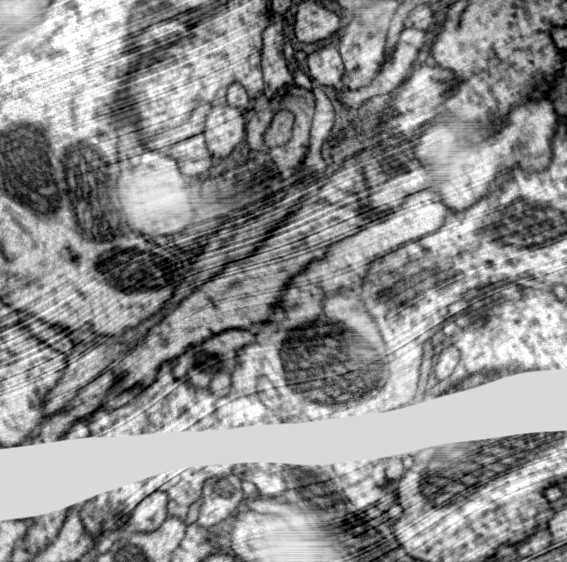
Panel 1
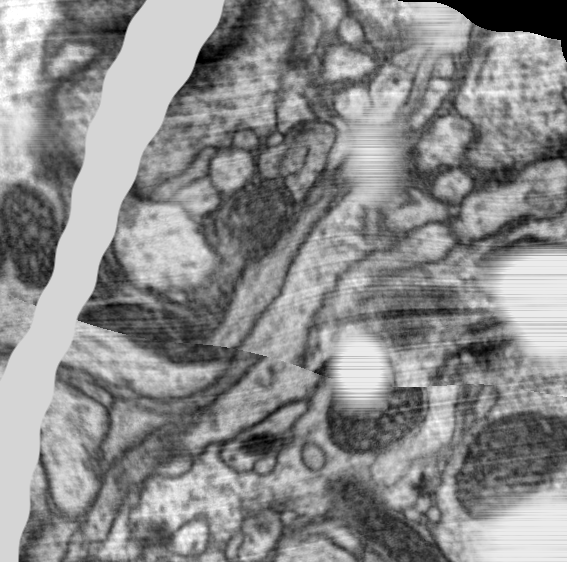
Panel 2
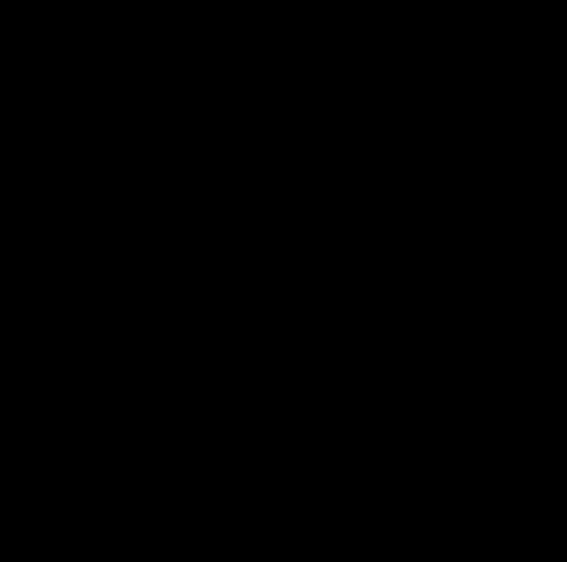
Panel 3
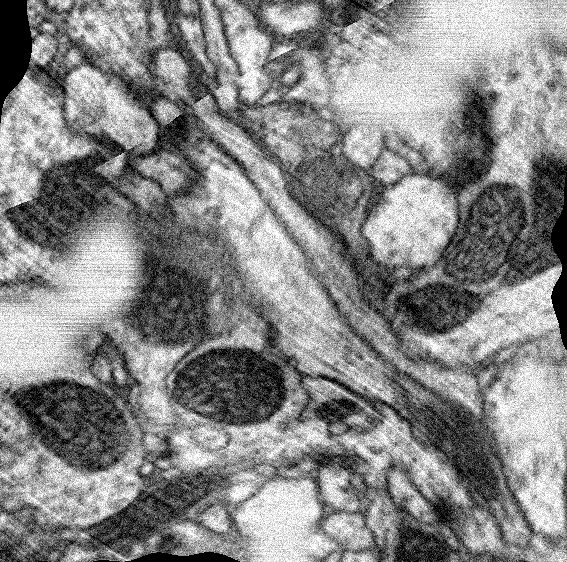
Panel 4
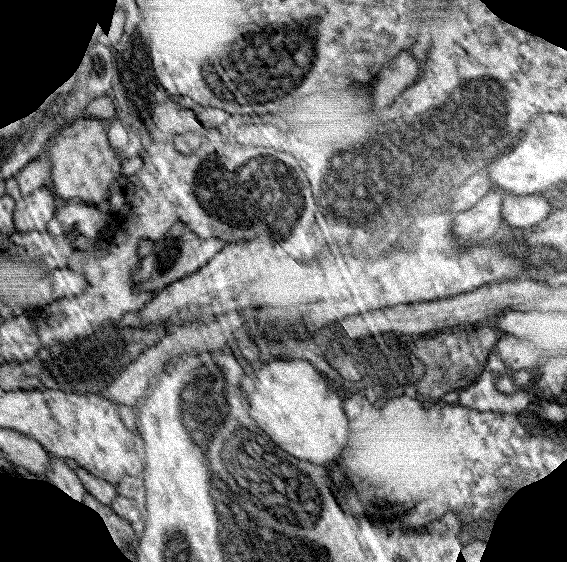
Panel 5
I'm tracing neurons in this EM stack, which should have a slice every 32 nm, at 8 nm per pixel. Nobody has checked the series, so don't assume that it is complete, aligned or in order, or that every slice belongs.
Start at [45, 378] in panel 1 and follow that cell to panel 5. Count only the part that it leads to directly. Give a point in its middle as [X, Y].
[89, 431]

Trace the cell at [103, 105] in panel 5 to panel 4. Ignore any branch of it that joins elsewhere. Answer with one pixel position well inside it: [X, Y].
[214, 518]

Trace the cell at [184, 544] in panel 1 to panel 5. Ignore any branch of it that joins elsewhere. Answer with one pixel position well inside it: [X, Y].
[32, 211]

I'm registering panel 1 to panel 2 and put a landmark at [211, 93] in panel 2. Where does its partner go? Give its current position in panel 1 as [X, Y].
[210, 43]

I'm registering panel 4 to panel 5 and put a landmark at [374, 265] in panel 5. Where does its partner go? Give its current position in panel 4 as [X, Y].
[238, 244]

